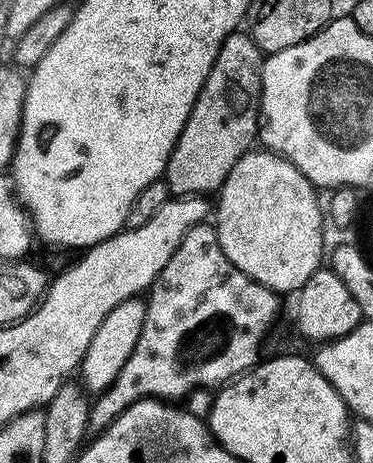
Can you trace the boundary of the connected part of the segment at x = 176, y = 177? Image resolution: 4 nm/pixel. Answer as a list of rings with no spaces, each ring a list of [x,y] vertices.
[[[244,30],[232,31],[221,43],[219,53],[215,57],[215,65],[211,65],[211,73],[207,73],[207,81],[187,117],[187,125],[183,125],[175,141],[173,152],[165,166],[163,178],[174,196],[200,195],[205,197],[210,194],[208,191],[220,192],[227,173],[235,169],[235,161],[239,161],[239,157],[243,157],[246,151],[254,146],[259,135],[259,120],[261,119],[262,62],[262,51],[255,45],[253,36]]]

